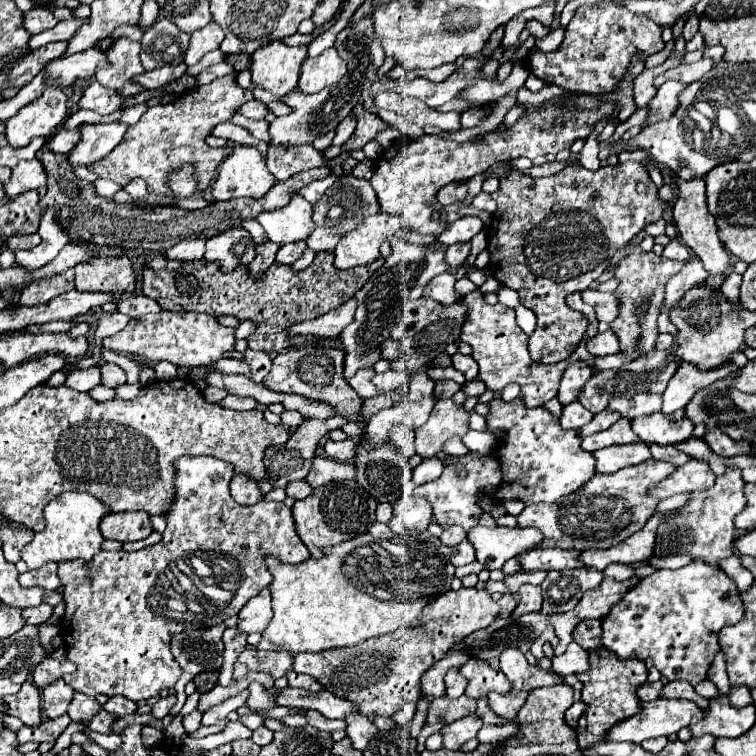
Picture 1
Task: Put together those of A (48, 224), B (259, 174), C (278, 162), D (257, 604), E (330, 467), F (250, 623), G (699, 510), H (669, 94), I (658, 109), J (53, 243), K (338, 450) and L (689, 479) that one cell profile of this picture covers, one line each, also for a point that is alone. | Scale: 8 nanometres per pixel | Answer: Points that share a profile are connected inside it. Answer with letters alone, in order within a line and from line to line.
A J
B
C
D F
E
G
H I
K
L

